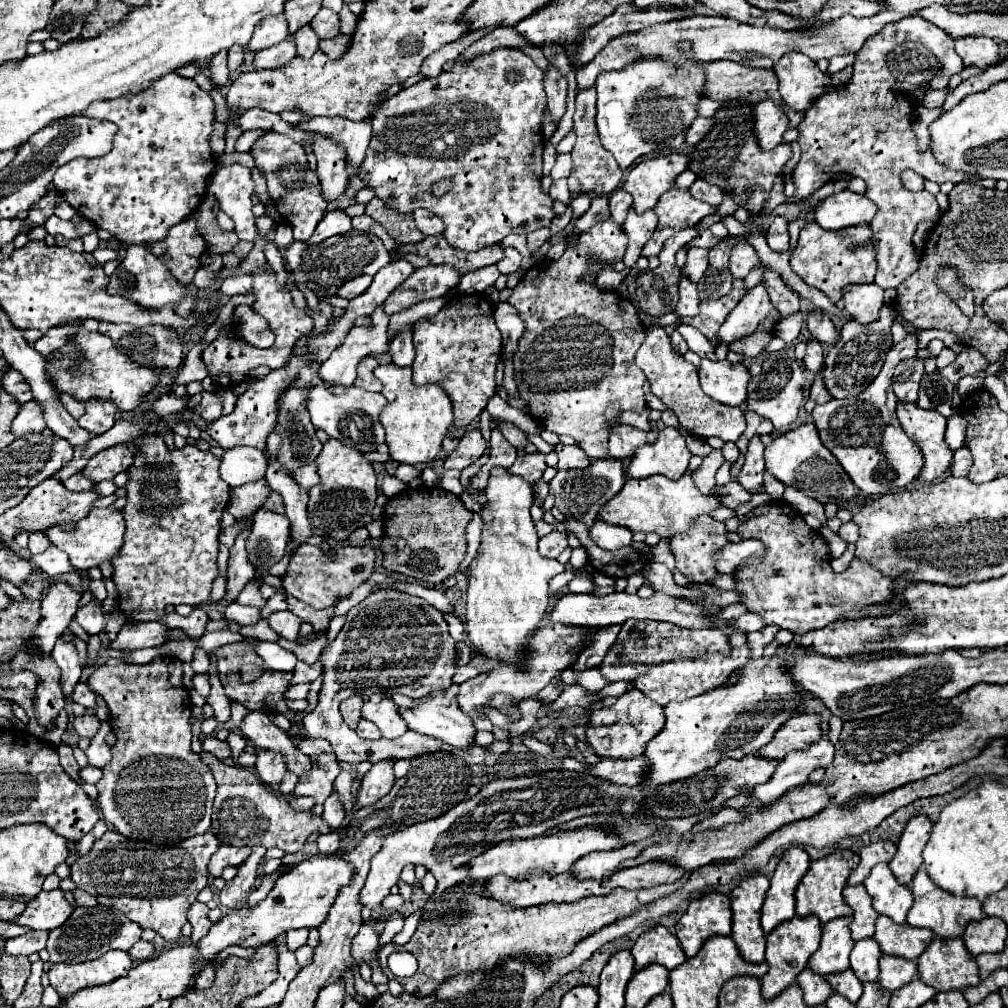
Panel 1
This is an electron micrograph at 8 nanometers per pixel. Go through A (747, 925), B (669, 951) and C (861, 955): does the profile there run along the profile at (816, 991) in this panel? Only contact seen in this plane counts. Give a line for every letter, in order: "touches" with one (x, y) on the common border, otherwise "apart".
A: apart
B: apart
C: apart

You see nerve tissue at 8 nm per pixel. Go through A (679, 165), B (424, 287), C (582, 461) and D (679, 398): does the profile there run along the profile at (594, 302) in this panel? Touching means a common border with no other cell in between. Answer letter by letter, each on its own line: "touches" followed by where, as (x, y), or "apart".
A: apart
B: apart
C: touches (585, 452)
D: touches (635, 354)

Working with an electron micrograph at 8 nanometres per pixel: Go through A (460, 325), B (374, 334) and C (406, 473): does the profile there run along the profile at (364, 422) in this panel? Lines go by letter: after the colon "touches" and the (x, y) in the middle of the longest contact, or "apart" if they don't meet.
A: apart
B: touches (336, 384)
C: apart

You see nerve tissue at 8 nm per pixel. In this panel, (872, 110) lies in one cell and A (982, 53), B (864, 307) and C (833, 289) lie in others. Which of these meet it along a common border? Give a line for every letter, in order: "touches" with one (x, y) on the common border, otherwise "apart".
A: touches (958, 54)
B: touches (879, 286)
C: touches (874, 251)

